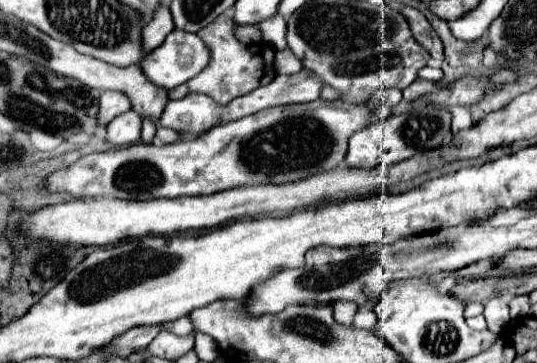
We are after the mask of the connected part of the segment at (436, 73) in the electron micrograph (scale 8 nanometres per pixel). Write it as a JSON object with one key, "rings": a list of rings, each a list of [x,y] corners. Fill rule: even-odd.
{"rings":[[[426,65],[418,71],[417,77],[421,79],[430,80],[435,84],[439,84],[443,77],[443,73],[442,71],[440,71],[440,68],[435,68]]]}

